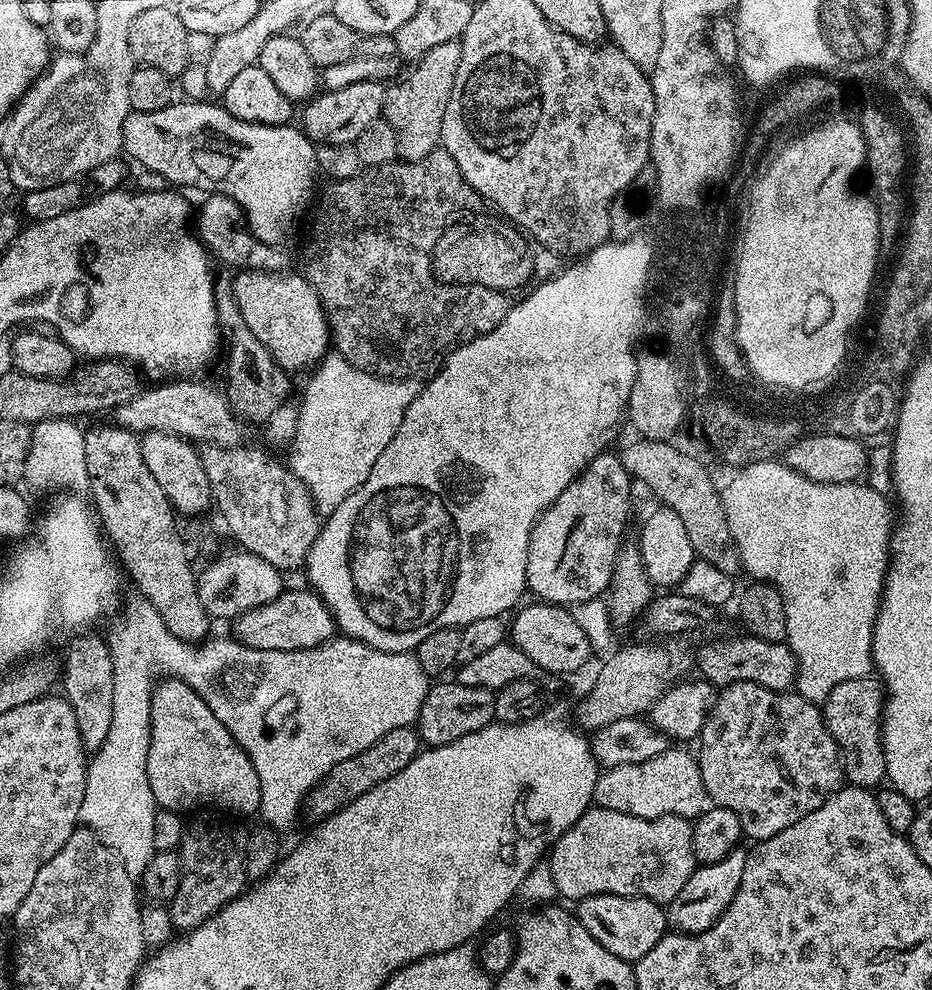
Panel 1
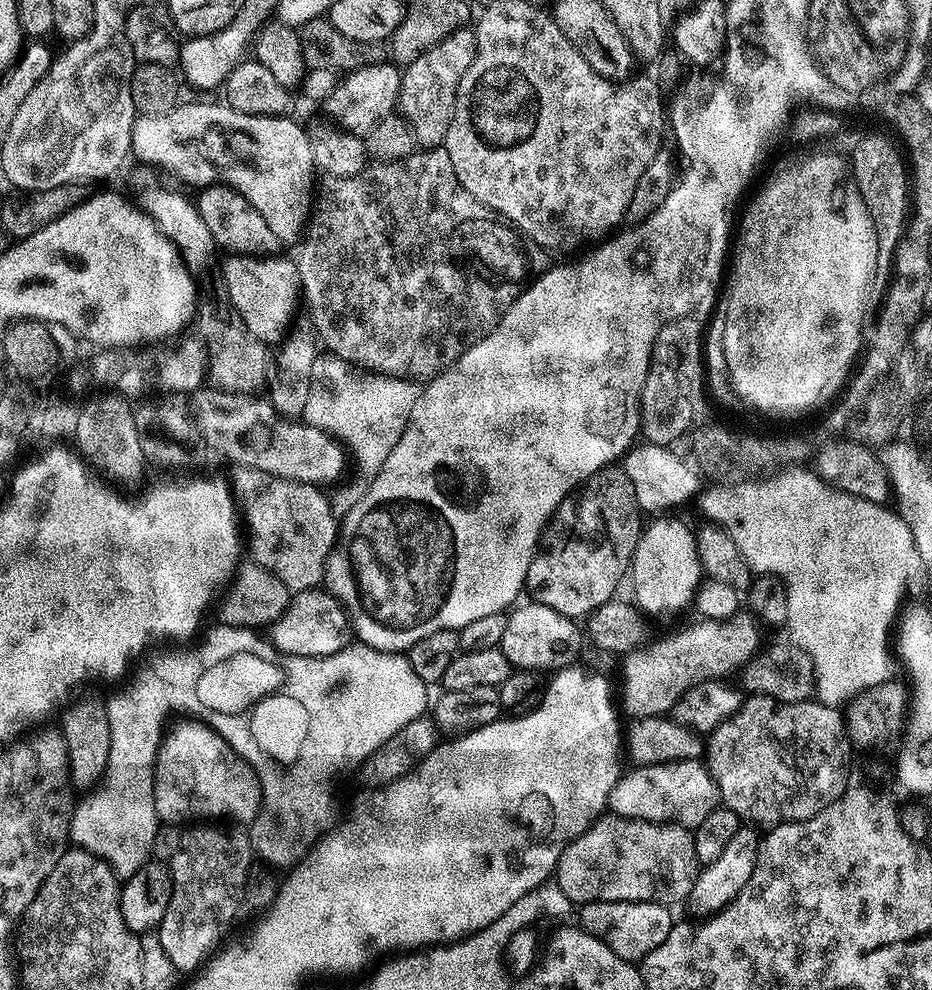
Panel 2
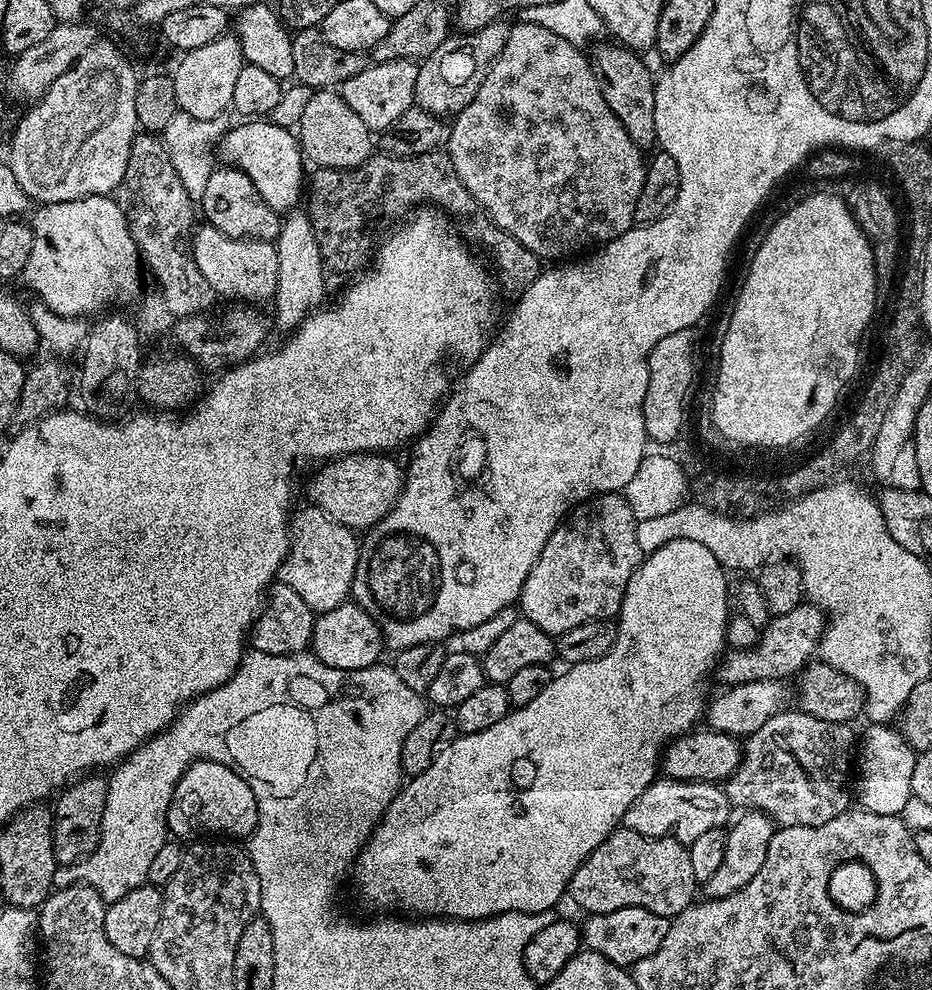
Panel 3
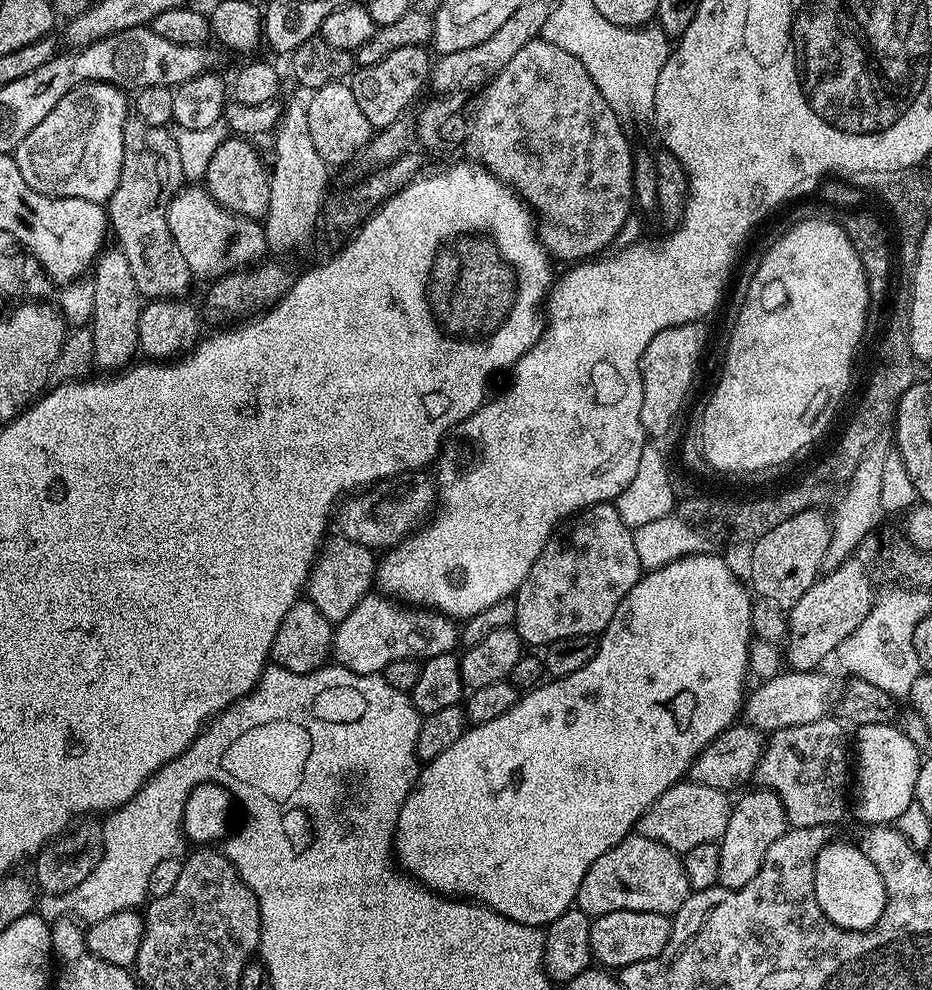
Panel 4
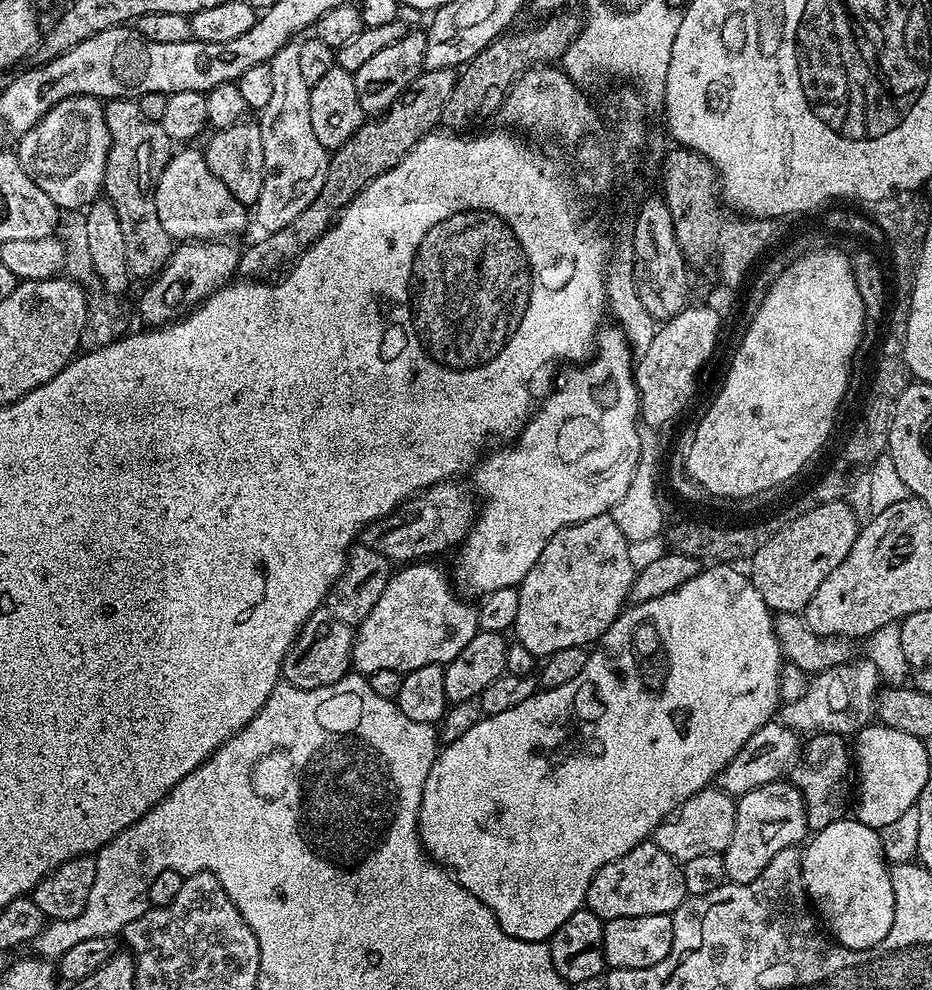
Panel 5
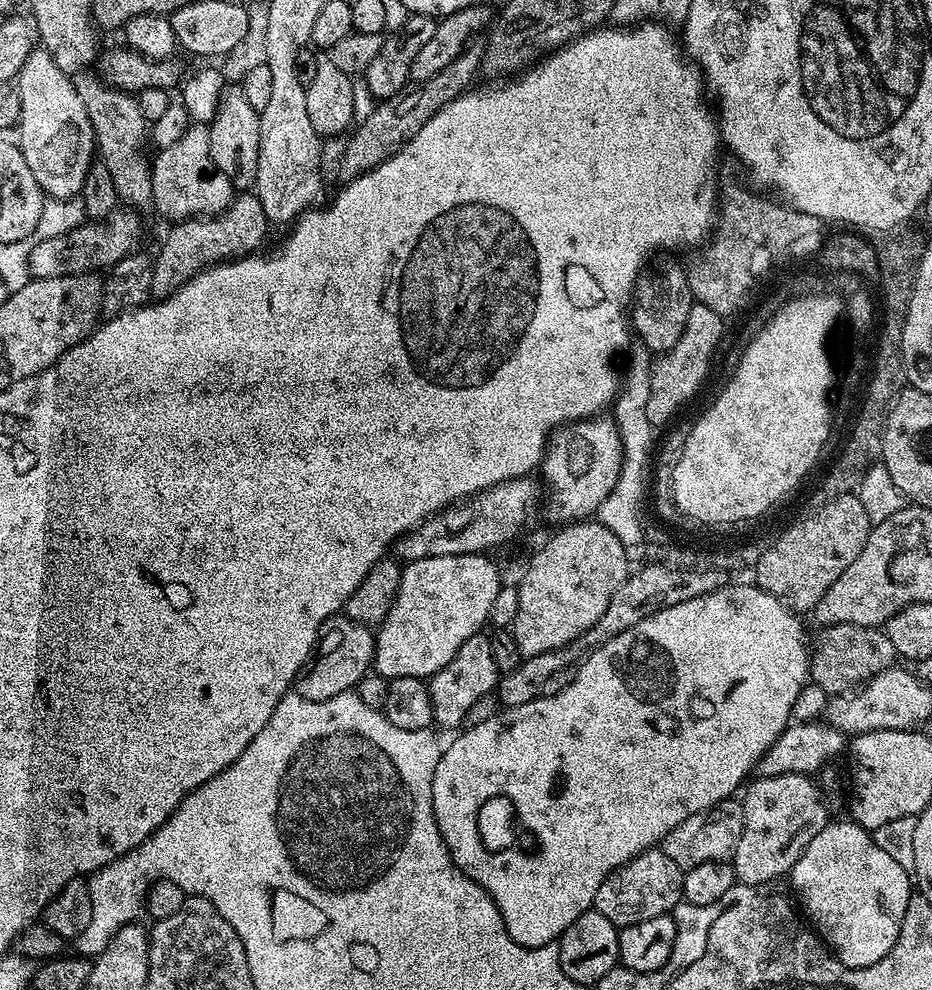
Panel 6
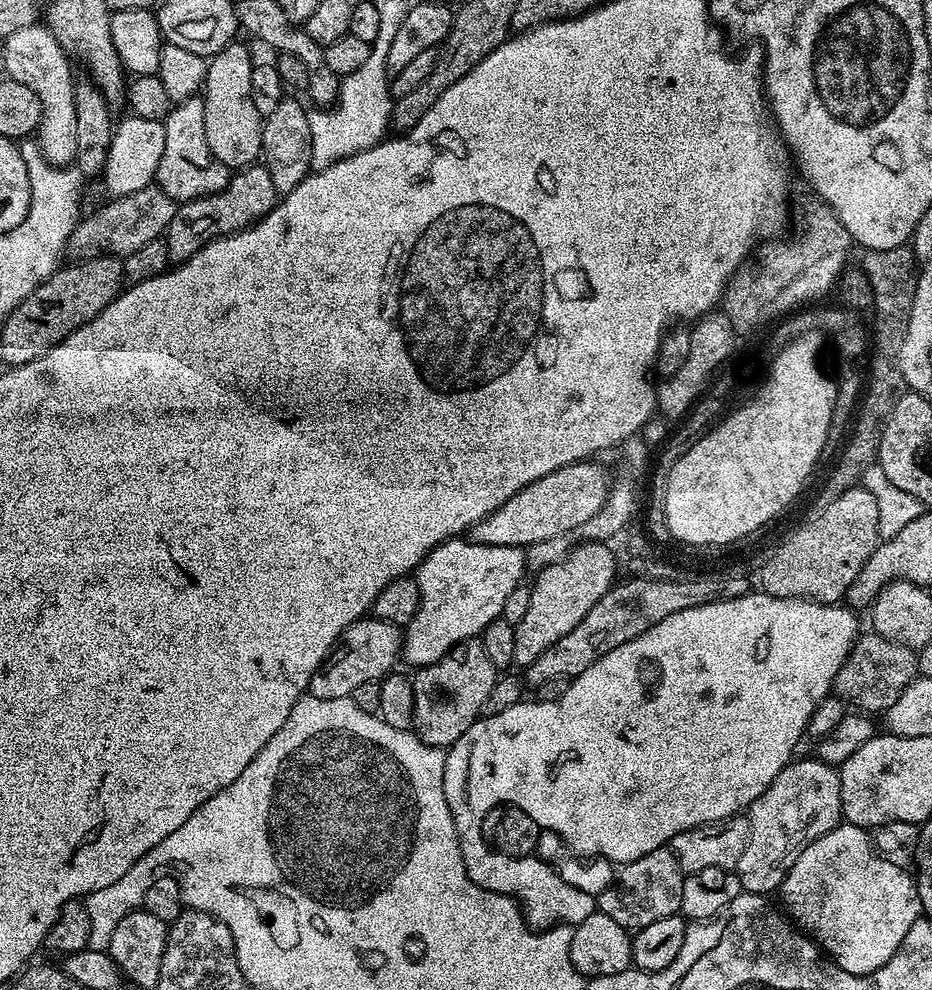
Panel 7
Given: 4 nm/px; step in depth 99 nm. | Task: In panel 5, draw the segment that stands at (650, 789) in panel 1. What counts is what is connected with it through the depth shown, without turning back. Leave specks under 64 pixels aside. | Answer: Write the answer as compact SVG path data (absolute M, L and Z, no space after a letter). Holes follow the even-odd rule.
M709 786L682 802L656 827L654 843L678 862L698 858L701 854L722 854L726 846L730 846L730 838L734 834L735 813L736 800L721 788Z

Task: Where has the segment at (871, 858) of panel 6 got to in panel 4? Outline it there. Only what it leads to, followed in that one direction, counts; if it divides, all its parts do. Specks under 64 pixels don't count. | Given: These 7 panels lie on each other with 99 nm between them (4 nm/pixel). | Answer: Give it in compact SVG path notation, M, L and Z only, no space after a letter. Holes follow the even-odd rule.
M829 842L820 851L814 870L814 894L822 914L834 926L861 932L872 928L882 918L882 910L886 910L886 886L882 882L882 874L870 862L859 843L836 844Z

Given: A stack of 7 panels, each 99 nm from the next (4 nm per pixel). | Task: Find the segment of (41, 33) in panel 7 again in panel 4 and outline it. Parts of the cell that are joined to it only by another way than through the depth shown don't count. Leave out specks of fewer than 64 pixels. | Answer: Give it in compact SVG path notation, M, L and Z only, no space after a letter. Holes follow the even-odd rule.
M78 84L58 106L22 138L14 159L22 178L47 196L86 198L103 205L118 186L124 157L124 123L130 119L130 100L114 84Z

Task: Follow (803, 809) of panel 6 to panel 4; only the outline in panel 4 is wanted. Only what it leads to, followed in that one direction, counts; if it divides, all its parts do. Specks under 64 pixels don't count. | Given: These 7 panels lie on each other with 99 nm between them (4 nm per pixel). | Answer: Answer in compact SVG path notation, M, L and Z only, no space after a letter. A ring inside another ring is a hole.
M767 790L745 791L740 801L731 805L732 813L726 822L726 830L720 837L720 857L718 858L719 887L741 888L758 874L762 862L766 858L766 850L782 838L790 825L786 818L784 803L778 798L778 794Z

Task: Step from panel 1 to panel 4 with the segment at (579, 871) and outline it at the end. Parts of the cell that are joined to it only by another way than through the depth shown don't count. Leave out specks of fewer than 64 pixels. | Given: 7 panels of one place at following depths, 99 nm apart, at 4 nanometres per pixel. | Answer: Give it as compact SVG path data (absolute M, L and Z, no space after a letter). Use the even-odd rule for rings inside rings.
M633 834L618 842L618 846L606 850L606 854L586 870L582 886L578 886L575 907L589 918L614 914L618 910L653 912L671 917L683 906L688 895L690 889L683 859L666 846Z

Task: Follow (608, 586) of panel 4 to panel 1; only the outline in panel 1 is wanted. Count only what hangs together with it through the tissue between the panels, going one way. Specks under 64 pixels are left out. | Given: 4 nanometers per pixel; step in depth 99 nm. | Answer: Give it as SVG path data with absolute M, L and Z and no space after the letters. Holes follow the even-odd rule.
M605 450L584 467L558 494L558 498L549 508L544 509L536 520L530 534L530 546L526 558L527 591L533 592L533 597L549 604L571 606L587 600L603 597L612 583L614 566L625 539L624 531L628 528L628 515L632 512L634 497L632 495L633 479L622 466L619 455L615 451Z

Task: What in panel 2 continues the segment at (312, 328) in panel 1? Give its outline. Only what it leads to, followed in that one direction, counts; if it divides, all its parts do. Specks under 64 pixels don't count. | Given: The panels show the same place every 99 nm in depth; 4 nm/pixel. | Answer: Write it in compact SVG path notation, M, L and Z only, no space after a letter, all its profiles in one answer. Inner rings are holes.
M280 254L267 258L229 255L227 259L222 279L227 303L241 316L250 334L272 346L291 320L292 299L298 296L300 276L296 272L295 259L283 260Z

